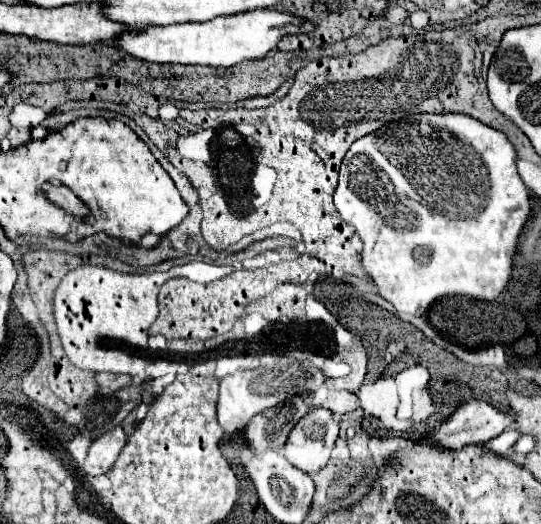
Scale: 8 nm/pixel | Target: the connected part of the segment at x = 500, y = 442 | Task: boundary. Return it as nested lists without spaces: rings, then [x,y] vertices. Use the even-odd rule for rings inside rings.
[[[507,429],[507,431],[503,431],[499,437],[491,439],[491,441],[487,443],[487,449],[495,451],[495,453],[499,453],[499,455],[507,455],[507,453],[511,453],[511,447],[519,441],[519,437],[521,437],[521,433],[519,433],[517,429]]]

